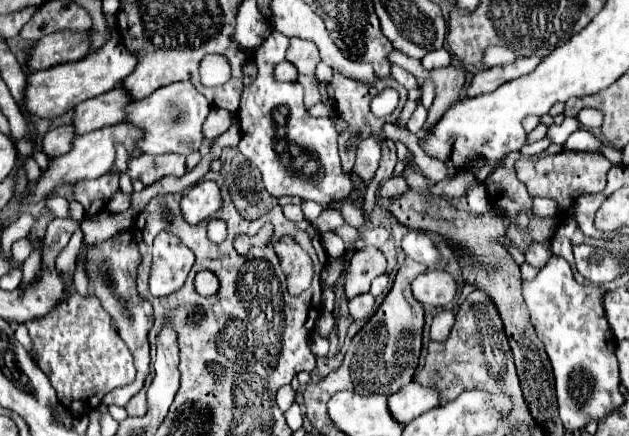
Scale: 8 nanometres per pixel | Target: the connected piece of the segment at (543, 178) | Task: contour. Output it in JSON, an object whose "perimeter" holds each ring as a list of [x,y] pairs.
{"perimeter":[[[559,152],[545,158],[521,158],[515,162],[517,178],[527,186],[531,196],[555,198],[559,202],[557,218],[563,220],[571,202],[583,192],[603,192],[607,182],[607,172],[611,170],[611,162],[599,152]]]}

